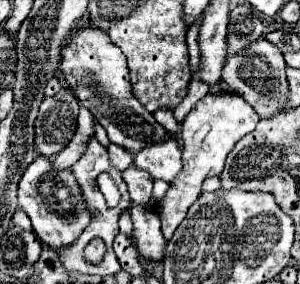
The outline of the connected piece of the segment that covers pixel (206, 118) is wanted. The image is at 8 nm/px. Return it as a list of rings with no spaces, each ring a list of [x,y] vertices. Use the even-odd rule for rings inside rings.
[[[234,92],[206,94],[202,100],[196,102],[196,106],[182,122],[182,172],[178,174],[178,178],[174,178],[174,182],[170,182],[164,198],[154,206],[162,220],[162,234],[166,240],[172,238],[178,224],[186,218],[192,202],[200,196],[202,182],[210,176],[220,176],[228,152],[242,136],[250,134],[256,128],[258,120],[260,116],[254,112],[254,108]]]

